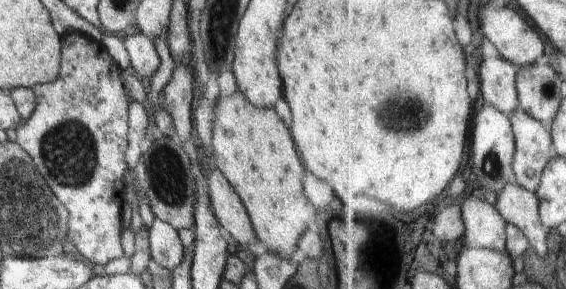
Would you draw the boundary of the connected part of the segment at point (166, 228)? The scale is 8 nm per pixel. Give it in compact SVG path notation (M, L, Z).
M156 218L149 231L152 259L171 272L182 263L185 254L178 231L170 224Z

